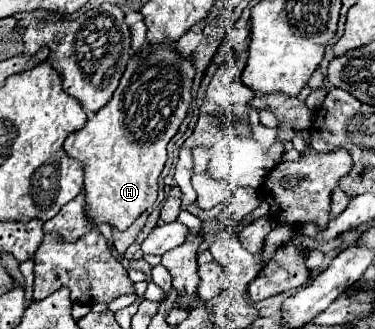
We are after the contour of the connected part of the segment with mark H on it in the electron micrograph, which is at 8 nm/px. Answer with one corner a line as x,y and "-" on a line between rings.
168,44
144,46
140,54
134,54
128,60
118,92
114,92
110,104
106,104
102,112
90,116
82,130
66,138
64,152
84,166
86,216
96,228
100,224
110,224
112,228
122,232
130,228
130,224
156,202
158,176
166,162
166,146
178,132
192,100
190,96
192,78
194,78
194,66
190,58
178,56
178,52
174,52
174,48

